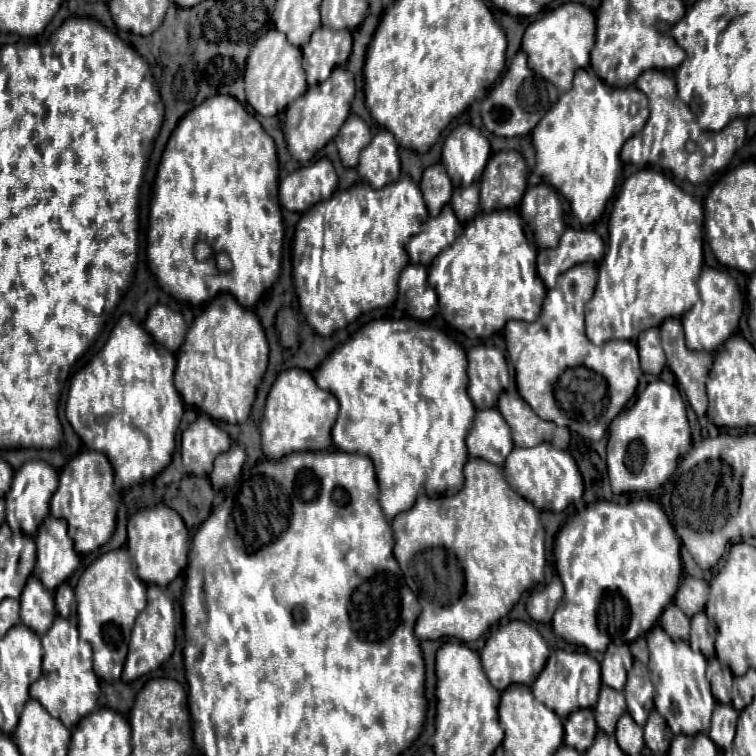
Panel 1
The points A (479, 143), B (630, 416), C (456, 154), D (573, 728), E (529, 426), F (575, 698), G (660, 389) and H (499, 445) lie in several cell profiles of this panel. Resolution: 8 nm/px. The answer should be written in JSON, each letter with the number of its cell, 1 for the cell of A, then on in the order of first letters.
{"A":1,"B":2,"C":1,"D":3,"E":4,"F":5,"G":2,"H":6}

